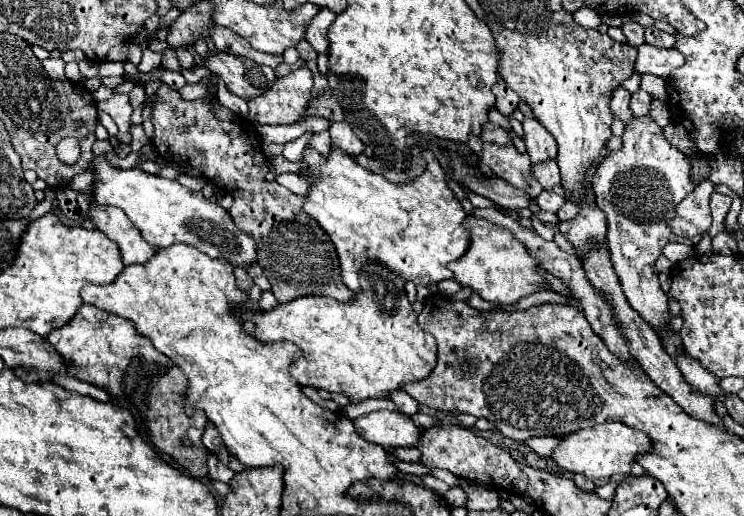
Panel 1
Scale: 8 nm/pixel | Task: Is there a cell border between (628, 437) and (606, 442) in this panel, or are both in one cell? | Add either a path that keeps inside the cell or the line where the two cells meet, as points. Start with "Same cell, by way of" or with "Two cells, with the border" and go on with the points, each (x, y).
Same cell, by way of (617, 444)

